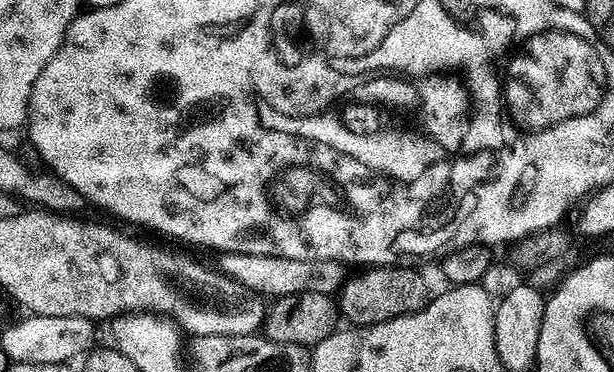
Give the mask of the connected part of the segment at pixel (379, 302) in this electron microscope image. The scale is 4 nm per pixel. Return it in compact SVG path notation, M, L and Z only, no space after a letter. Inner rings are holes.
M370 266L358 276L345 279L338 293L338 312L349 325L381 324L399 316L420 311L430 299L428 284L412 268L400 266Z

